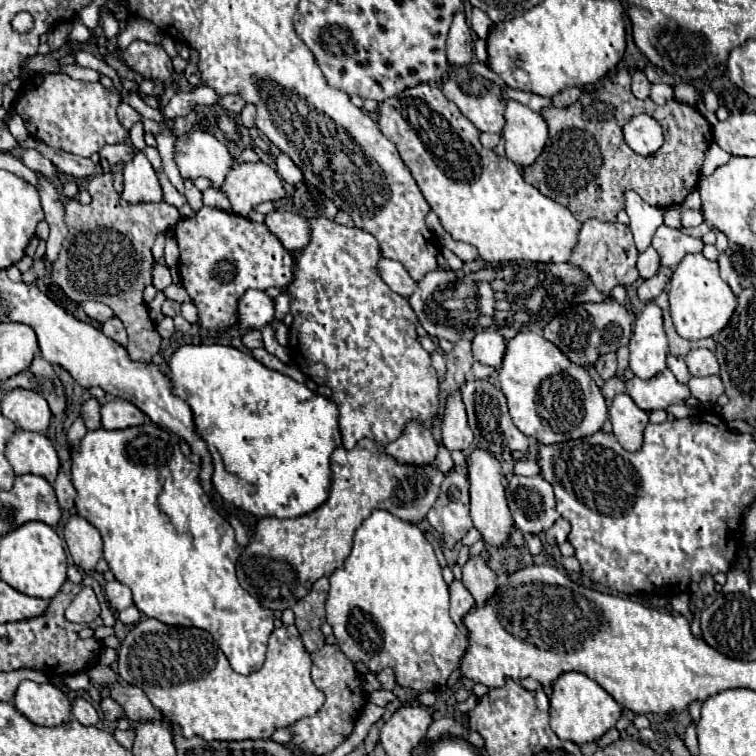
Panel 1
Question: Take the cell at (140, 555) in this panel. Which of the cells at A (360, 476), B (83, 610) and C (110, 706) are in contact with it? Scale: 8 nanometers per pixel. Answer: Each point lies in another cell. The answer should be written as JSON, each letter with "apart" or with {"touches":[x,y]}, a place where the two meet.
{"A":{"touches":[245,588]},"B":"apart","C":"apart"}

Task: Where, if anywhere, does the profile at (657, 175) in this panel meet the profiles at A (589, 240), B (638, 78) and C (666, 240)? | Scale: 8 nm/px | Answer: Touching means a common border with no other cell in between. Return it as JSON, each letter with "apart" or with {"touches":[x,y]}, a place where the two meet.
{"A":{"touches":[599,220]},"B":{"touches":[631,90]},"C":"apart"}

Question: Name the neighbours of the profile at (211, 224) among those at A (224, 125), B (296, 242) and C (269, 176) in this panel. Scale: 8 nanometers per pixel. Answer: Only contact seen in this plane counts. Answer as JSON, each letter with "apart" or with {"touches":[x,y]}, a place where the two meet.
{"A":"apart","B":{"touches":[277,238]},"C":{"touches":[238,214]}}

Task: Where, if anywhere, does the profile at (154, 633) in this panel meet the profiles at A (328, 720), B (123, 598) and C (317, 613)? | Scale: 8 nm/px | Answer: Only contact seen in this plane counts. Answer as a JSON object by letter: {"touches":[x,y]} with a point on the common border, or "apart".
{"A":{"touches":[314,714]},"B":"apart","C":{"touches":[302,640]}}

